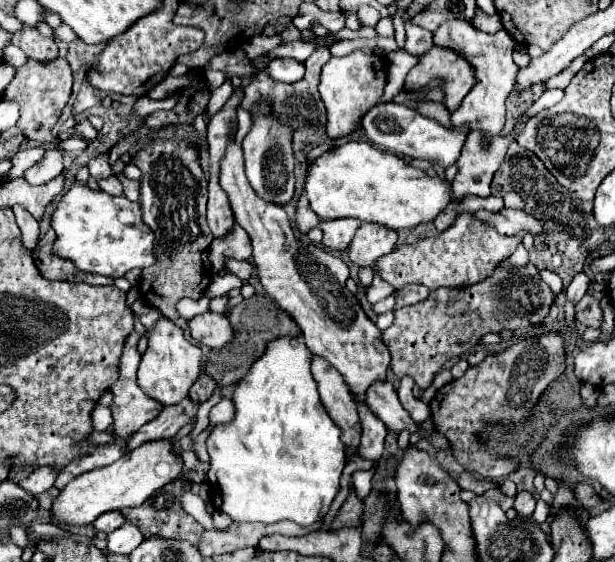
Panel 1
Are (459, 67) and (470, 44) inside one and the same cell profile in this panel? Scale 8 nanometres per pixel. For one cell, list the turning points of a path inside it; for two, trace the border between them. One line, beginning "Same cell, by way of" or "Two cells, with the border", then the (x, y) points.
Two cells, with the border (434, 45), (447, 47), (448, 49), (456, 50), (456, 53), (461, 53), (476, 72), (475, 86), (465, 96), (461, 105), (451, 113)

